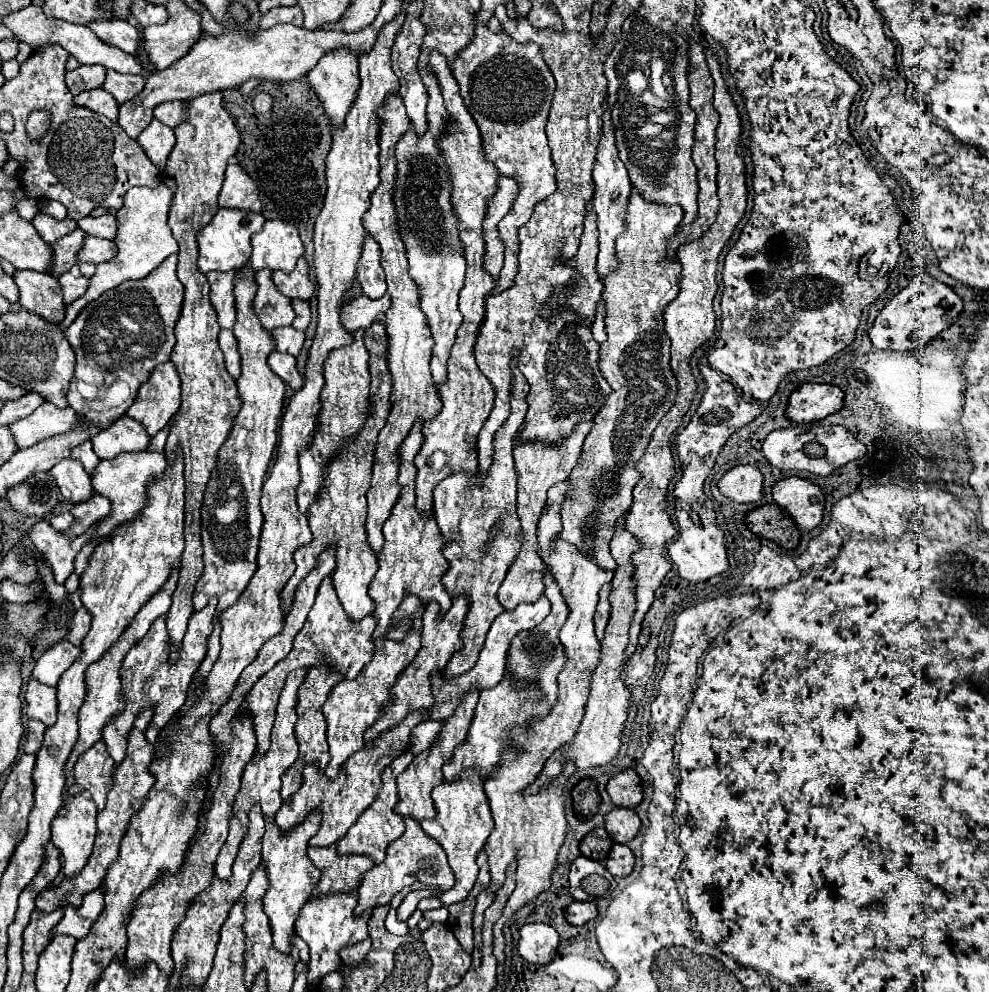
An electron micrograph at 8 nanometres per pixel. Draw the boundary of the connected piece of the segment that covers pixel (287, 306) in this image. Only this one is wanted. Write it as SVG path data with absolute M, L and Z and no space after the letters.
M271 270L257 272L257 296L255 296L255 312L261 320L261 326L265 330L273 330L279 326L289 326L295 318L295 312L291 308L291 300L283 296L277 286L271 280Z

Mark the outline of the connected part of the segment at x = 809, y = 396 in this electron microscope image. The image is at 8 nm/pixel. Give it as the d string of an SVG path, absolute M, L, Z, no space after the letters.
M803 384L789 396L785 418L795 424L809 424L827 418L841 406L843 406L843 390L839 390L837 386Z

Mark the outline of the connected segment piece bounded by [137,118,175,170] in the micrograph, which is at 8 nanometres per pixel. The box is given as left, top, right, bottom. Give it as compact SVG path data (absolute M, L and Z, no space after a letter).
M153 118L151 124L139 134L137 142L145 150L149 160L159 170L163 170L165 162L167 162L167 156L171 154L171 148L175 146L175 134L169 126L163 126L163 122Z

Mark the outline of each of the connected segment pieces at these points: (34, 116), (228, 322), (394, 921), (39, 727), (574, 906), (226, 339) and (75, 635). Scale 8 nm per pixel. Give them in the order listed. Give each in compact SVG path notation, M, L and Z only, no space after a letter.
M35 110L27 120L27 136L31 142L41 142L47 130L51 128L51 114L45 110Z
M237 270L233 272L207 272L207 282L211 286L211 304L217 312L217 320L221 328L233 328L235 324L235 300L233 300L233 278Z
M391 908L385 919L386 929L395 935L407 935L409 933L409 928L405 922L401 922L397 918L397 910Z
M29 720L27 722L27 736L25 736L25 744L23 744L23 750L27 754L37 754L39 752L41 742L43 742L43 732L45 732L45 726L39 720Z
M571 902L565 910L565 920L573 926L583 926L589 920L593 920L597 916L597 906L595 902Z
M221 330L219 332L219 348L223 352L225 358L225 370L229 372L229 376L237 378L239 376L239 352L237 352L237 340L233 330Z
M81 606L81 608L75 612L73 628L71 628L69 634L67 634L67 640L69 640L71 644L75 644L75 646L81 646L83 638L85 638L87 632L89 632L89 624L91 624L91 614L87 612L87 608Z

